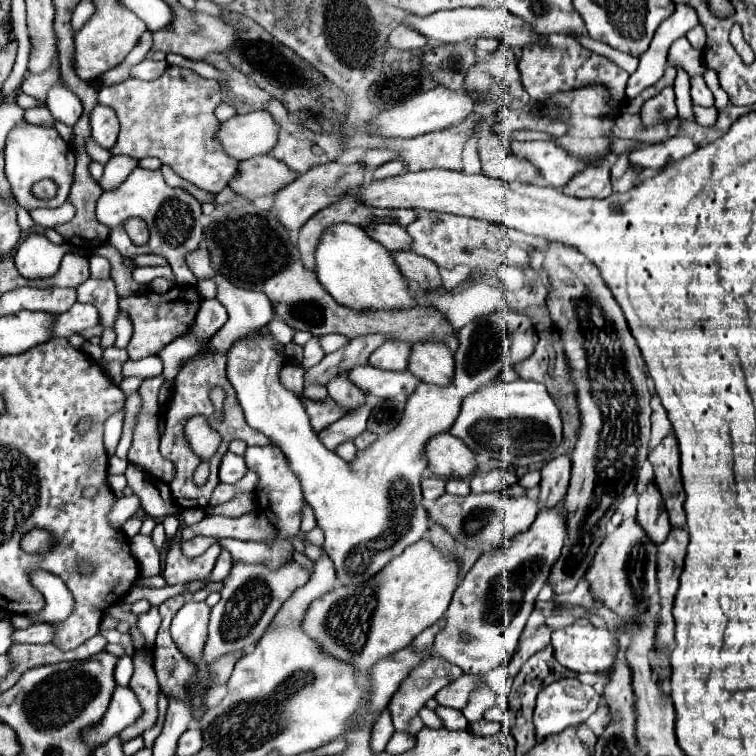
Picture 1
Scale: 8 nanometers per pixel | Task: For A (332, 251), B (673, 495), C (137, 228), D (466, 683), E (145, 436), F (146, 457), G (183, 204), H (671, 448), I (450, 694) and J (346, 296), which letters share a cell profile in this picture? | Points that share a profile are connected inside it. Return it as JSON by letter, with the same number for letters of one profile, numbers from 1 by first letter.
{"A":1,"B":2,"C":3,"D":4,"E":5,"F":5,"G":6,"H":2,"I":4,"J":1}

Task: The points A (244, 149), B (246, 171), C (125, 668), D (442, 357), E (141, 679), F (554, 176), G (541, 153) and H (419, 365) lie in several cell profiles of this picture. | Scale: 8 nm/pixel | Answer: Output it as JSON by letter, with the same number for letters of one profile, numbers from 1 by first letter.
{"A":1,"B":2,"C":3,"D":4,"E":5,"F":6,"G":6,"H":4}

